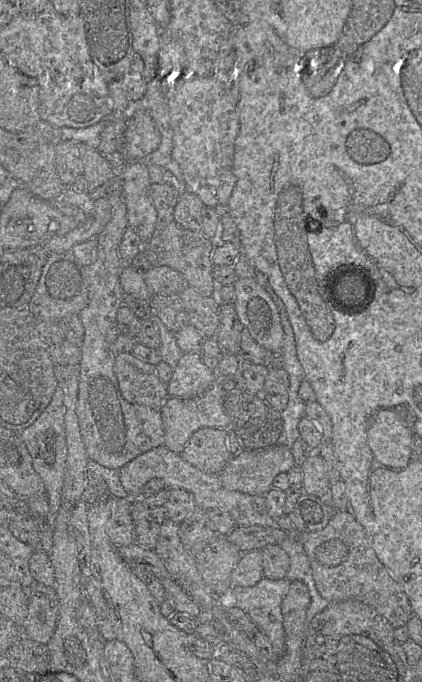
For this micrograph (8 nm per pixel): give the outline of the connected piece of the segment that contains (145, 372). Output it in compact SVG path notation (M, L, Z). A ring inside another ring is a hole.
M118 353L114 363L120 392L132 404L160 410L169 397L168 385L159 378L156 366L132 353Z

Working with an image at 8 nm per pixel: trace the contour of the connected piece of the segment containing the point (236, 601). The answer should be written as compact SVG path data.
M262 577L256 585L233 588L228 594L228 601L248 614L258 630L267 636L277 657L285 651L281 604L290 582Z

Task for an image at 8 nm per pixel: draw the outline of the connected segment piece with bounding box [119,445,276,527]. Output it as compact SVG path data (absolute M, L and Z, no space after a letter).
M165 445L154 448L134 458L119 470L120 482L130 499L140 499L146 483L152 479L160 479L167 489L183 489L191 493L198 510L209 511L220 509L233 517L236 526L273 526L276 521L269 515L265 495L250 495L226 489L219 474L205 473L188 463L181 454L169 450Z

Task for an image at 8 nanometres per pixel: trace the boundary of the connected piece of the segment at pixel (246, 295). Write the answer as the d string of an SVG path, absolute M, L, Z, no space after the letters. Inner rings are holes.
M255 278L234 282L237 316L251 337L262 347L281 352L284 333L278 309L270 295Z

